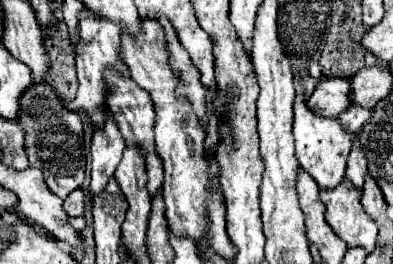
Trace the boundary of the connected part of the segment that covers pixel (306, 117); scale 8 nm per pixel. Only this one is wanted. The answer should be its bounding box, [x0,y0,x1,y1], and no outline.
[294,76,352,190]

